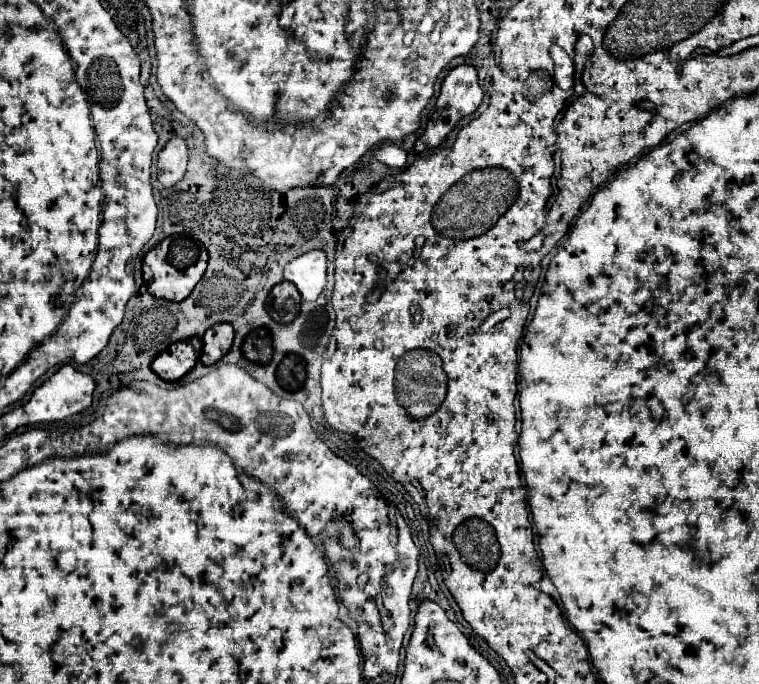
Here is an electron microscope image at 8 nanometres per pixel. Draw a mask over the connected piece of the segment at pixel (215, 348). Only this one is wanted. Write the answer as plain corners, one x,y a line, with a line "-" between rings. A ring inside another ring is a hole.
218,323
210,327
202,337
202,355
200,361
204,365
218,363
232,347
234,341
234,329
228,323

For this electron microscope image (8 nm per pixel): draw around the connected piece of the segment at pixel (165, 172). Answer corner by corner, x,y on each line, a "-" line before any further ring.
172,137
166,147
158,153
158,181
162,187
174,187
186,173
188,147
182,137

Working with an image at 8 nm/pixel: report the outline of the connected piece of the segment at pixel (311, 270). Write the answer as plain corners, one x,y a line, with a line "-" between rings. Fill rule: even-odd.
308,251
284,267
284,279
294,283
304,301
316,301
326,285
324,251

